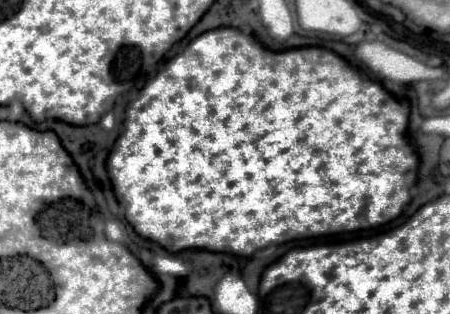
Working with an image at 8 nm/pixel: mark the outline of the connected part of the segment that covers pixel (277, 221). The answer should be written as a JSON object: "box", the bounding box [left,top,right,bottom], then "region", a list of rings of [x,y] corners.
{"box":[106,27,416,257],"region":[[[232,27],[212,29],[198,35],[180,55],[170,59],[166,67],[140,91],[140,97],[126,107],[124,133],[116,139],[106,159],[106,171],[112,191],[126,209],[126,221],[134,231],[148,241],[160,243],[170,253],[184,249],[206,249],[214,253],[236,253],[250,257],[254,251],[272,243],[286,243],[318,235],[350,233],[372,229],[394,221],[410,201],[410,187],[416,181],[416,151],[408,143],[408,103],[396,101],[380,83],[366,81],[358,71],[332,51],[318,47],[300,47],[290,51],[266,51],[252,35]]]}

